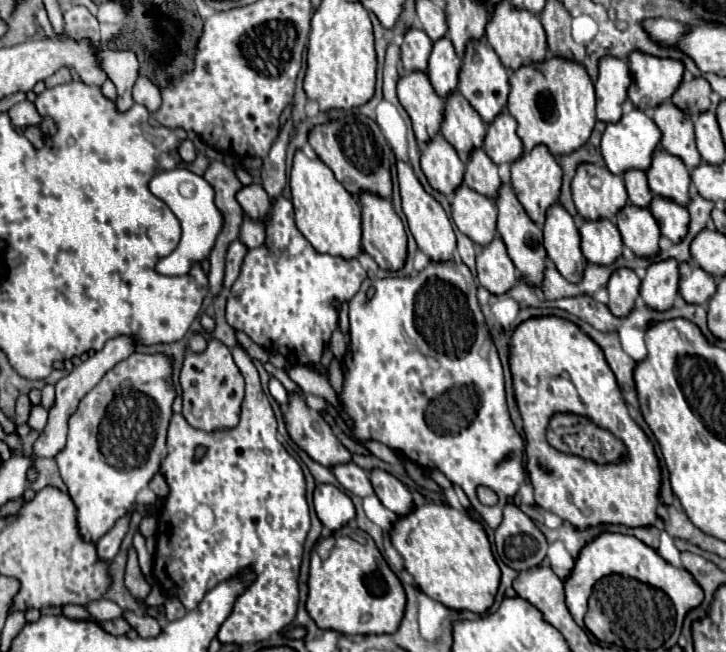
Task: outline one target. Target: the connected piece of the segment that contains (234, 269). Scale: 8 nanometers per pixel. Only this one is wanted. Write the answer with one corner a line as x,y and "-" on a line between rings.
234,240
228,248
228,254
226,254
226,278
224,278
224,288
230,288
238,274
240,274
240,268
242,268
242,262
244,262
244,256
246,256
246,246
240,242
240,240

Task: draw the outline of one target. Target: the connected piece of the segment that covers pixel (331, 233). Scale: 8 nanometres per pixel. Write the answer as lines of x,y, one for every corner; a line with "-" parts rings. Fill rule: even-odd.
302,150
294,156
294,166
290,172
292,204
296,212
296,226
304,238
314,246
316,252
330,256
340,256
346,260
358,258
362,254
362,212
352,194
334,178
332,170
318,158
310,160

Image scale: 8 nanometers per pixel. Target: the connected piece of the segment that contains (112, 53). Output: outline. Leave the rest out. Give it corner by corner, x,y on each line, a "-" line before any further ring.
104,50
102,52
102,68
116,86
116,92
118,92
116,106
120,112
126,112
134,104
132,86
138,78
138,66
140,66
138,58
130,50

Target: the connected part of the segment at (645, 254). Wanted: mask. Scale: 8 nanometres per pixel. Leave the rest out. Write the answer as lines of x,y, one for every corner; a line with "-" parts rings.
628,204
616,216
616,226
622,234
624,244
640,258
654,258
660,252
660,228
654,222
650,210

